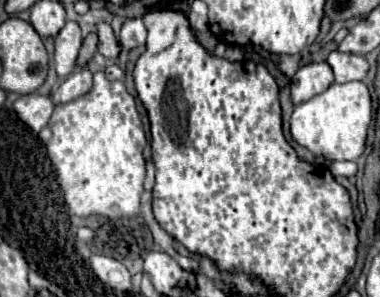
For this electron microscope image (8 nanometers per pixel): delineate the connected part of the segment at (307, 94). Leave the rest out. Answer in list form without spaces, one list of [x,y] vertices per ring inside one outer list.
[[[326,61],[300,67],[290,83],[294,105],[304,103],[304,101],[312,99],[314,95],[326,91],[332,83],[334,83],[334,73]]]

